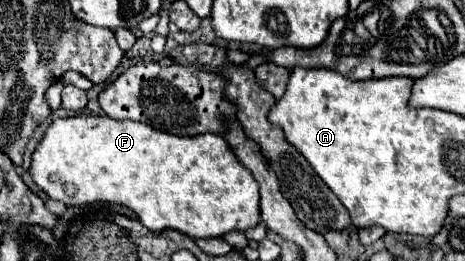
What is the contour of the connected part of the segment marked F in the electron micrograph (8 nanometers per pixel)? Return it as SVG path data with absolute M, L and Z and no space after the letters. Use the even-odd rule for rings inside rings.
M77 114L77 116L69 116L69 118L57 118L49 130L45 132L41 144L37 146L37 150L33 152L33 164L31 164L31 176L37 182L39 188L43 188L47 192L49 198L53 200L61 200L67 206L85 206L85 204L95 204L95 202L115 202L115 204L123 204L127 208L131 208L141 224L153 232L165 230L165 228L173 228L179 230L183 234L187 234L189 238L219 238L231 230L249 230L255 228L261 222L261 208L259 208L259 184L253 178L253 174L235 158L235 154L231 152L231 148L227 146L227 142L221 136L215 134L203 134L203 136L175 136L175 134L167 134L167 132L159 132L147 124L141 122L133 122L133 120L113 120L109 116L85 116L85 114Z

